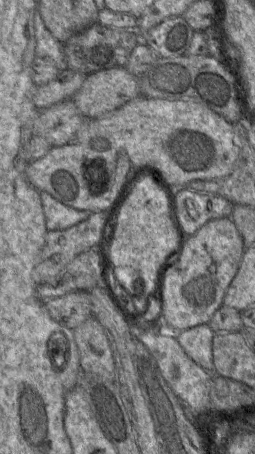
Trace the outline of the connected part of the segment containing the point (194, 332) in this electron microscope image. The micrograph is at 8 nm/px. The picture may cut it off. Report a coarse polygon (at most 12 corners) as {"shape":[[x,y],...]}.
{"shape":[[209,323],[175,332],[185,353],[214,373]]}

